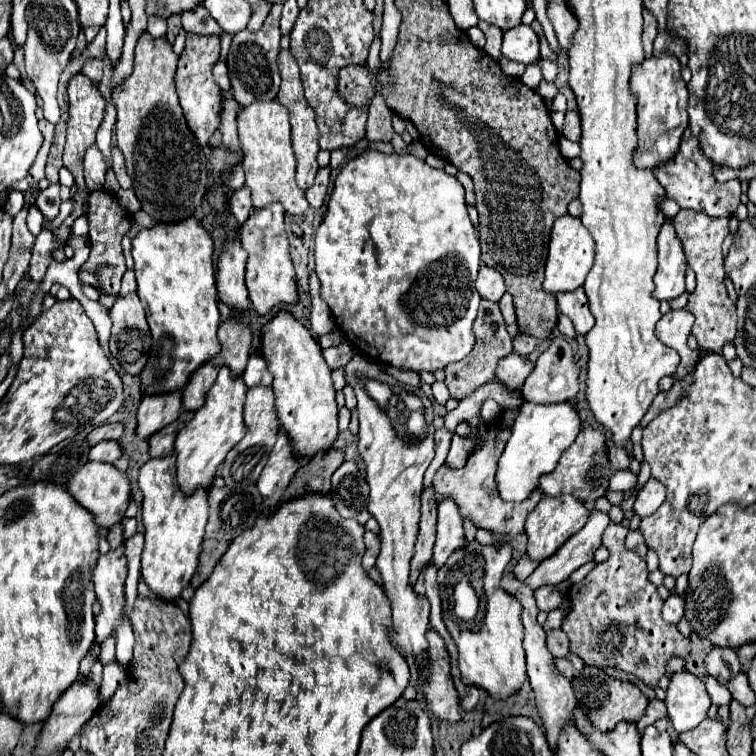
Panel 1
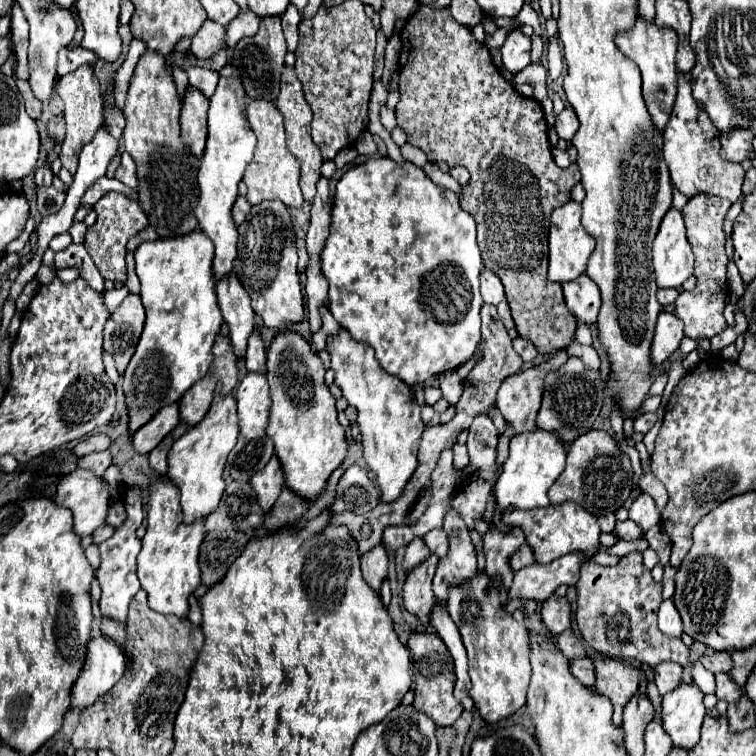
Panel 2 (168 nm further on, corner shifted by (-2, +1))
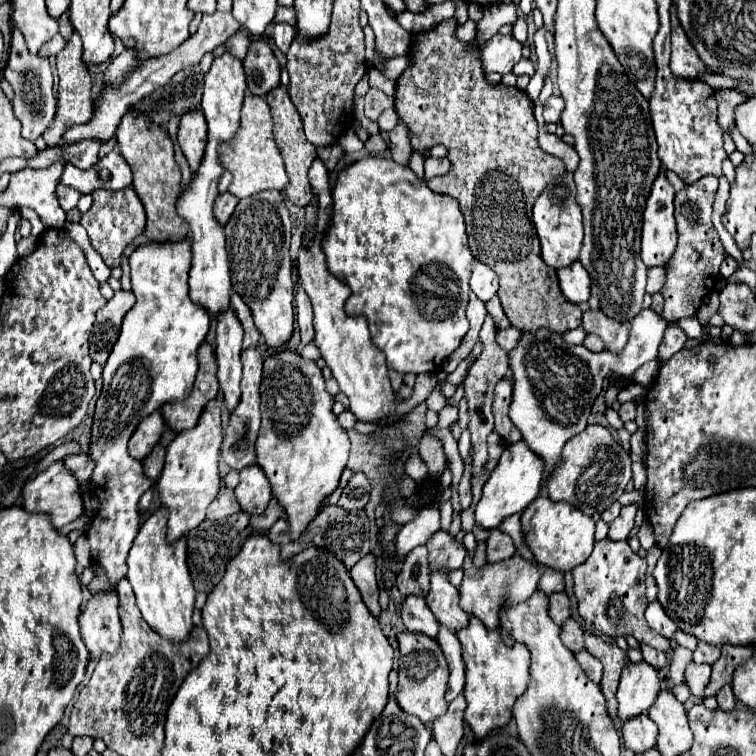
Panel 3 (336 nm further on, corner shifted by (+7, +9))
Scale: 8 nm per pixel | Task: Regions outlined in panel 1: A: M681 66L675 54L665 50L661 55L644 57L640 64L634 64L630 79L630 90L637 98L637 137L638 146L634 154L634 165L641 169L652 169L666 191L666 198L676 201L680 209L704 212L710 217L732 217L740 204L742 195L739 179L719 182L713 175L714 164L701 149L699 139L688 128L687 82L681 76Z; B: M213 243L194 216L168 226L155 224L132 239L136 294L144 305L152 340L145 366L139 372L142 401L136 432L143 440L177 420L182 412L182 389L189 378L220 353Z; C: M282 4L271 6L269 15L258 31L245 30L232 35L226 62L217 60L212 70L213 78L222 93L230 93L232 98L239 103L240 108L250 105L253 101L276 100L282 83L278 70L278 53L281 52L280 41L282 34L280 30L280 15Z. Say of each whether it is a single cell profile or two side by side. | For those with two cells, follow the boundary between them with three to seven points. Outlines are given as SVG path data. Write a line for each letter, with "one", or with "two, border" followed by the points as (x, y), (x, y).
A: two, border (687, 128), (680, 136), (680, 143), (673, 156), (663, 160), (653, 169)
B: two, border (181, 390), (179, 389), (173, 393), (142, 396)
C: two, border (226, 62), (231, 88), (230, 93)

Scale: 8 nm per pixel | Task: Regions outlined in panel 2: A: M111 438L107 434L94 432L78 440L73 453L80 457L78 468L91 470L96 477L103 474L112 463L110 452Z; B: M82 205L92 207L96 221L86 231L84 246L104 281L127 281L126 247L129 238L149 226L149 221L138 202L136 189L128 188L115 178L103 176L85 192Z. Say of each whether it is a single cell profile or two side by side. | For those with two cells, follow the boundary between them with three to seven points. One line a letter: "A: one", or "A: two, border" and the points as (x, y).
A: two, border (109, 449), (91, 451), (80, 457)
B: two, border (137, 201), (122, 193), (111, 190), (107, 191), (91, 206)

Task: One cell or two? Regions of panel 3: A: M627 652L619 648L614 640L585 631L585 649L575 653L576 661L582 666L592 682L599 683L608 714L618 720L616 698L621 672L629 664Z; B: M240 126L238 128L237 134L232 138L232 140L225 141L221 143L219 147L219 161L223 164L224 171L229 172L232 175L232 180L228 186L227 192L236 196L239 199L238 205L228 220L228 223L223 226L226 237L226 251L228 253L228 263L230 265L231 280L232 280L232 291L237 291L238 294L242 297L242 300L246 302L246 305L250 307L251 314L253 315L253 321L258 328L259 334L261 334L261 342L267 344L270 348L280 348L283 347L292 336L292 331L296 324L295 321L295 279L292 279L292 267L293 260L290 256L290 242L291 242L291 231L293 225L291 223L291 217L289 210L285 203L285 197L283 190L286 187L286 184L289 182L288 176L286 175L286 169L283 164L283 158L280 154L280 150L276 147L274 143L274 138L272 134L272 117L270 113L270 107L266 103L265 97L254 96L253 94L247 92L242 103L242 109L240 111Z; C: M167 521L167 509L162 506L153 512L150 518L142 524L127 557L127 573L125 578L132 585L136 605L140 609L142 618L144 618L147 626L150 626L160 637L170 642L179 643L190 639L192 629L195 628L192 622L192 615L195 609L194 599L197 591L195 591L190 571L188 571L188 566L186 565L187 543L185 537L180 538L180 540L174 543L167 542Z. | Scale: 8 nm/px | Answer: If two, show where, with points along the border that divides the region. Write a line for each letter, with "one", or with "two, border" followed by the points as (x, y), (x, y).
A: two, border (584, 649), (587, 649), (602, 665), (602, 677), (599, 683)
B: two, border (282, 191), (268, 188), (239, 199)
C: one

